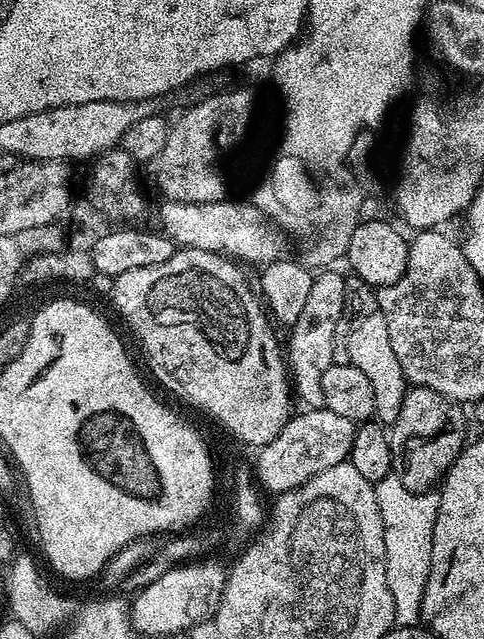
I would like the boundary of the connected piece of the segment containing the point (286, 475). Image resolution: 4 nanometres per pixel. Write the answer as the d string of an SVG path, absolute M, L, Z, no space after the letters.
M310 408L303 414L290 416L283 429L258 450L258 484L273 495L285 494L313 479L314 476L348 460L357 425L325 408Z

